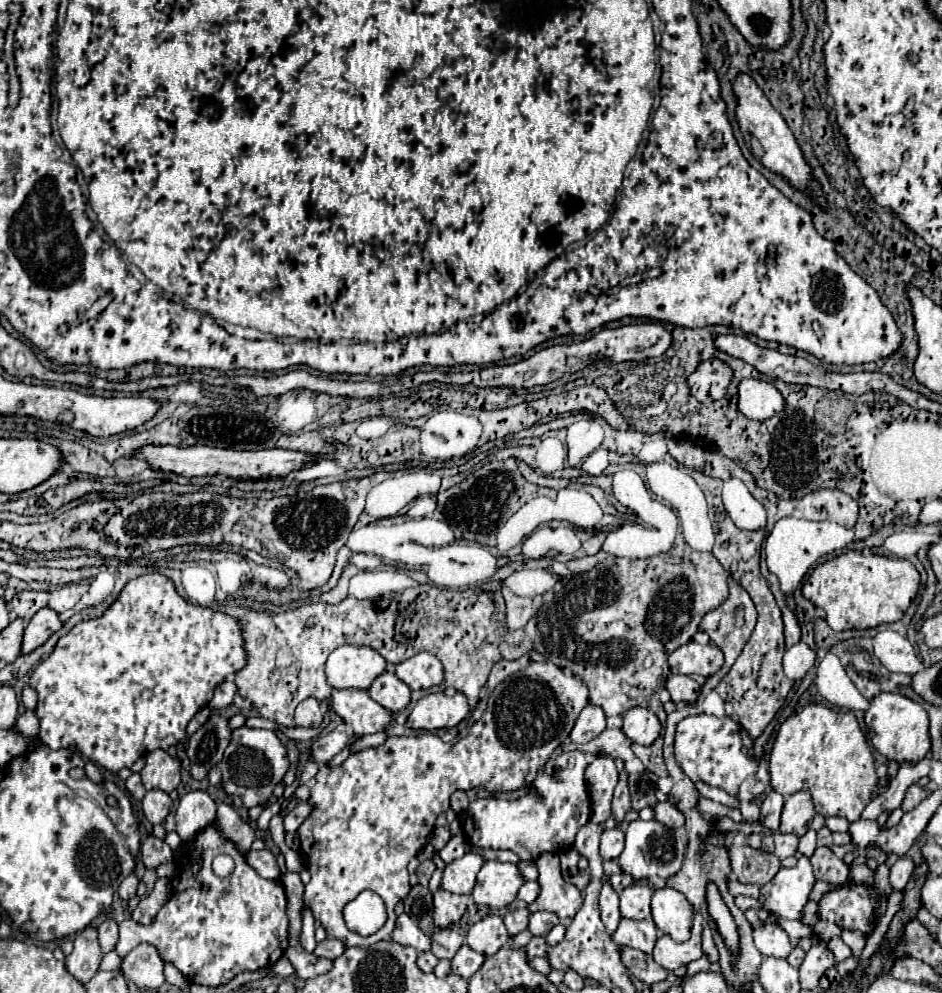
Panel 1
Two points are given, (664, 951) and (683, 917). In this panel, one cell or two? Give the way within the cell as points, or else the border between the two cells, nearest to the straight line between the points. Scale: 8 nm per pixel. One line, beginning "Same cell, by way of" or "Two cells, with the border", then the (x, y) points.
Two cells, with the border (659, 934), (666, 934), (667, 936), (670, 936), (673, 940), (675, 940), (675, 942), (686, 942), (691, 937), (691, 930), (695, 913)

